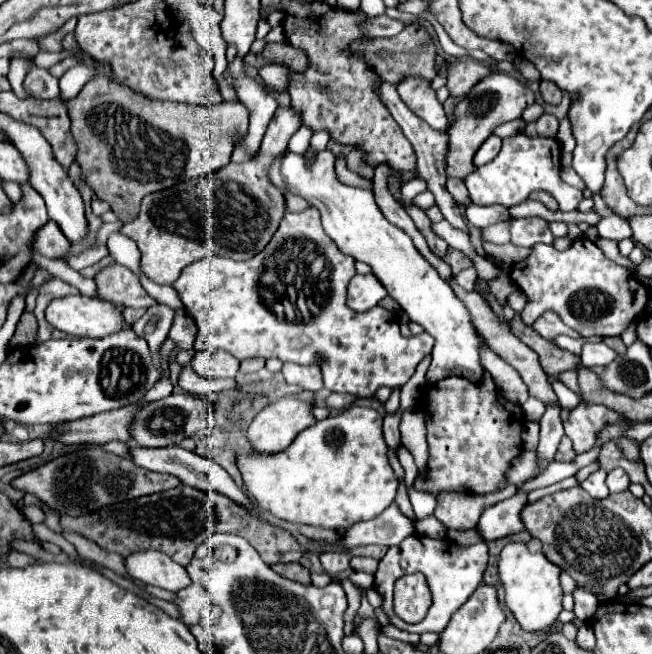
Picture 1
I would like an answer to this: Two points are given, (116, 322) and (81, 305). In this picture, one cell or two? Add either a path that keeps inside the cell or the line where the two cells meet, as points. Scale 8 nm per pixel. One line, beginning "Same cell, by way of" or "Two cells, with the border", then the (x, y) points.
Same cell, by way of (98, 313)

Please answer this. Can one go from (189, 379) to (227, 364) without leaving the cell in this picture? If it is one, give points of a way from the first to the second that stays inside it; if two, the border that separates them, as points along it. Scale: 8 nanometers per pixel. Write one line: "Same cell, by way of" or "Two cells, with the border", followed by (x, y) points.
Two cells, with the border (190, 365), (202, 377), (207, 377), (208, 379), (238, 379)

